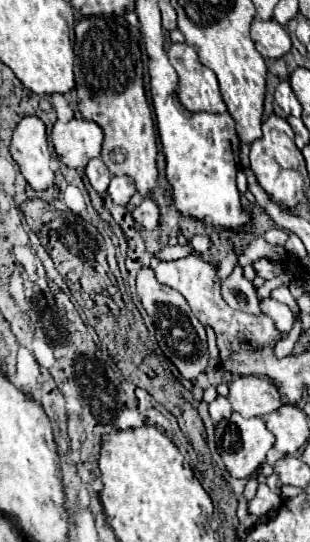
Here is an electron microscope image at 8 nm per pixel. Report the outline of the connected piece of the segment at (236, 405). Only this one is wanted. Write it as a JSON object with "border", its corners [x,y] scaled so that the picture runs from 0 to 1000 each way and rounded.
{"border":[[[832,692],[761,696],[742,707],[742,729],[732,736],[748,756],[781,769],[852,769],[910,751],[890,710],[871,699]]]}

